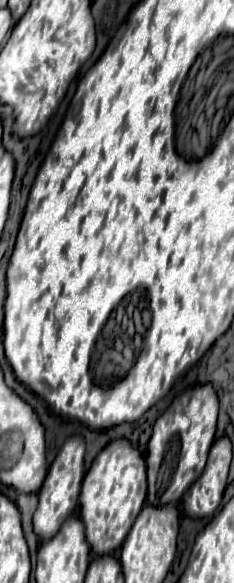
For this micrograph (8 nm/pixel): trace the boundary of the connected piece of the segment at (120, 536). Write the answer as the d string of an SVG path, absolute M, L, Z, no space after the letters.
M115 439L97 455L81 487L79 515L85 525L87 543L91 545L91 551L95 555L111 555L123 545L129 529L133 527L133 521L137 519L137 513L141 513L145 505L145 499L147 499L145 459L127 439Z

